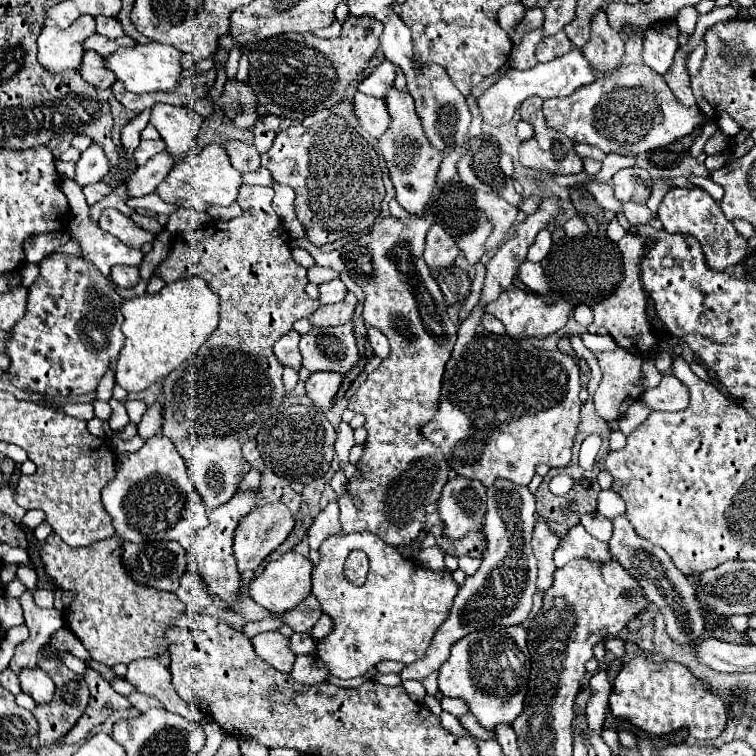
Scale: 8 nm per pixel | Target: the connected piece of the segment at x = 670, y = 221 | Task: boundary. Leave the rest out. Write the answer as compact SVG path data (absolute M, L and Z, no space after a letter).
M699 187L671 189L659 203L657 217L661 219L667 233L681 233L681 235L695 237L701 243L707 267L713 271L723 271L731 265L737 265L745 257L747 239L731 225L731 221L723 215L717 201L705 189Z

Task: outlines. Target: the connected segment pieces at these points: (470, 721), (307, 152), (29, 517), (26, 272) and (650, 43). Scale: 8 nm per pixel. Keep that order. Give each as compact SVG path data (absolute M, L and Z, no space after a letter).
M463 715L463 717L461 717L461 723L463 723L465 729L469 729L469 731L471 731L475 737L479 737L479 739L495 739L495 733L489 731L489 729L485 729L485 727L477 721L477 717L473 717L473 715Z
M331 115L329 119L319 121L309 129L303 125L295 125L285 131L279 131L277 137L273 139L273 145L269 147L269 151L261 153L261 165L271 171L273 181L285 183L295 189L297 219L305 225L307 239L317 247L337 241L347 235L363 233L379 217L379 207L385 197L379 157L377 157L373 145L339 115Z
M31 509L31 511L27 511L25 517L23 517L23 525L35 529L43 519L45 519L45 513L43 513L41 509Z
M24 262L20 272L23 277L23 285L28 290L28 288L33 284L33 281L38 277L39 266L29 262Z
M665 23L647 29L643 39L643 63L649 65L655 73L665 75L679 47L677 37L679 37L679 29L675 23Z

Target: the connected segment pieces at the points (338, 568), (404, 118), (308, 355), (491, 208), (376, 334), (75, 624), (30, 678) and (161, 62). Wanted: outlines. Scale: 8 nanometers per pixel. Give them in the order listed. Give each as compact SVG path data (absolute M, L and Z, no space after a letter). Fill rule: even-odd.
M369 531L329 537L319 553L321 559L313 569L313 593L317 595L323 613L333 619L335 627L325 639L321 639L317 655L325 661L331 675L353 679L365 675L385 659L409 665L425 657L425 649L441 621L449 615L449 605L459 589L451 571L427 573L427 569L407 561L395 547L383 543ZM355 549L365 551L369 559L367 581L361 587L353 585L343 573L345 559Z
M391 89L387 93L387 109L391 113L391 125L379 141L379 149L383 151L383 157L387 161L387 169L391 173L391 181L397 191L397 201L411 213L423 213L427 209L427 201L435 187L435 177L439 163L443 161L443 155L437 153L429 141L425 141L425 133L421 133L421 121L417 121L413 99L409 93L399 93L397 89Z
M337 325L337 327L314 328L301 335L301 355L303 367L311 373L333 369L339 373L351 371L357 363L357 341L353 333L353 325Z
M475 191L475 205L477 209L487 217L487 221L493 225L493 231L485 243L487 251L495 251L505 233L509 231L509 227L513 225L513 221L517 219L517 207L509 205L501 195L497 193L483 193L483 191Z
M369 327L369 331L367 331L367 339L369 339L369 343L371 343L371 347L373 347L373 351L375 351L377 357L381 357L381 359L389 357L389 353L391 353L391 349L389 349L389 341L381 335L381 331Z
M51 533L41 547L41 561L47 575L59 589L75 595L71 605L63 611L63 619L89 651L91 659L107 667L117 663L129 665L135 659L147 657L163 659L163 629L165 625L173 625L173 617L185 609L177 593L145 587L131 579L121 555L123 541L117 535L85 549L73 549L59 535Z
M39 667L37 669L23 669L19 675L19 681L21 681L23 693L31 695L37 705L51 703L55 685L43 669L39 669Z
M147 43L147 45L133 45L121 47L113 55L105 59L105 67L115 73L119 81L125 83L125 89L131 93L153 93L153 91L169 91L181 81L183 65L181 65L181 51L171 45L161 43Z

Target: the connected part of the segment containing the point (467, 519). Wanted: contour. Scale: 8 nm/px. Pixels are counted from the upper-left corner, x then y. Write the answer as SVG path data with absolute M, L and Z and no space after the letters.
M455 477L445 483L437 501L437 513L443 521L443 535L463 539L471 531L483 529L485 487L479 481Z

